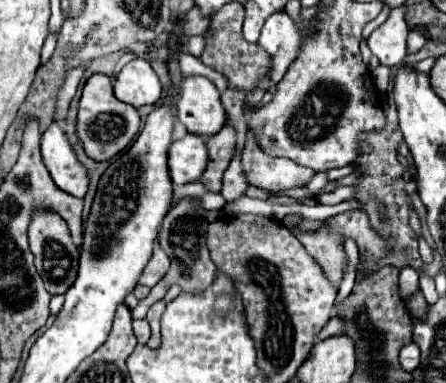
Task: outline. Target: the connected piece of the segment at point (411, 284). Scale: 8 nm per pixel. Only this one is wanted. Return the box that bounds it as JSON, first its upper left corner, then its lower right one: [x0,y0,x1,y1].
[400,266,420,302]

